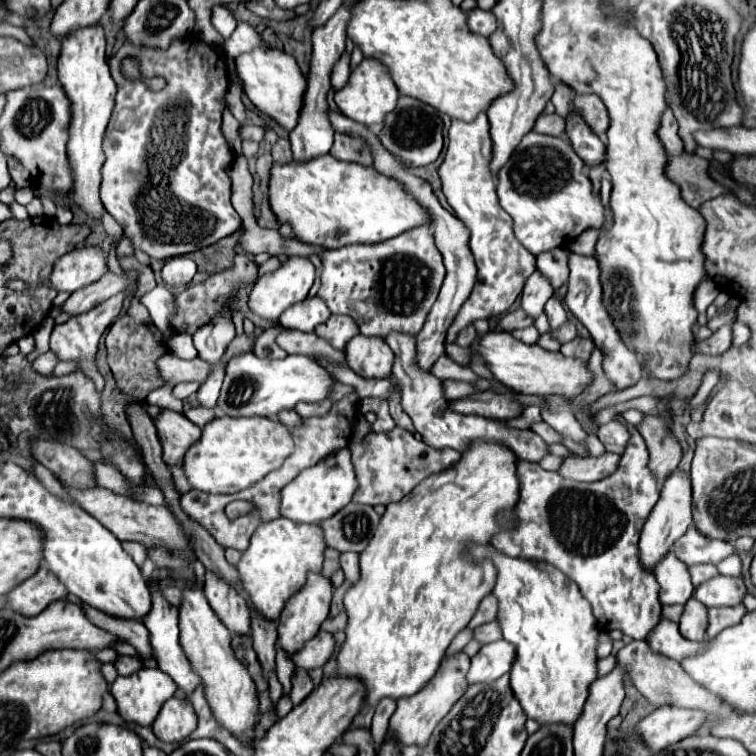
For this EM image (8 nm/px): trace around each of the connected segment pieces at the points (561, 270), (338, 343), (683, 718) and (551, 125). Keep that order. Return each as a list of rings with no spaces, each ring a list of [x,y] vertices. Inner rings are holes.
[[[554,248],[550,252],[542,252],[538,256],[536,268],[548,276],[548,280],[552,282],[554,288],[560,288],[566,280],[568,280],[568,256],[572,252],[564,250],[564,248]]]
[[[332,314],[326,322],[318,324],[318,328],[314,328],[314,332],[318,336],[324,336],[324,340],[330,340],[330,344],[334,344],[334,348],[344,350],[348,340],[354,338],[360,330],[358,330],[358,324],[354,324],[354,320],[350,320],[350,316]]]
[[[662,706],[638,724],[638,734],[654,752],[660,752],[666,746],[696,734],[704,722],[706,712],[702,710]]]
[[[542,114],[536,120],[534,132],[550,134],[550,136],[560,136],[564,132],[564,126],[566,126],[566,122],[564,122],[562,116],[558,116],[558,114]]]

